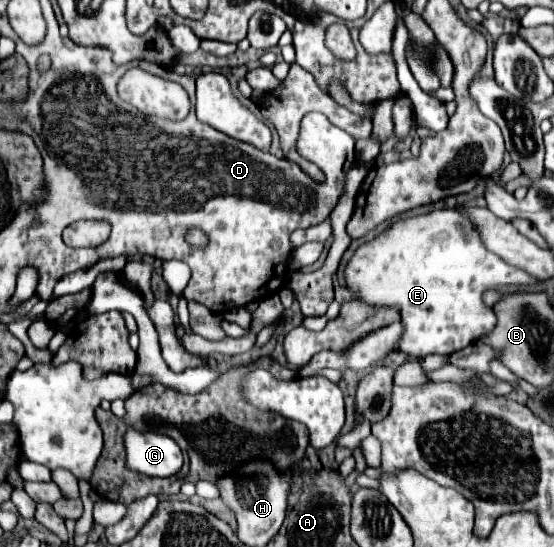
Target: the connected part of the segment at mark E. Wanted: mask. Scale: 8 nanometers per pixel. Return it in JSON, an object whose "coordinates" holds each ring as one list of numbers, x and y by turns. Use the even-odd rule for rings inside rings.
{"coordinates":[[453,208,437,210,405,220,393,222,373,240,361,244,345,266,345,282,355,300,367,306,395,306,399,308,403,334,397,342,399,352,413,358,425,358,429,354,451,354,463,350,471,342,479,340,483,334,491,332,495,326,495,314,483,304,483,292,487,288,499,288,501,284,533,284,535,278,523,270,505,264,499,256,491,254,479,240,477,230]]}

